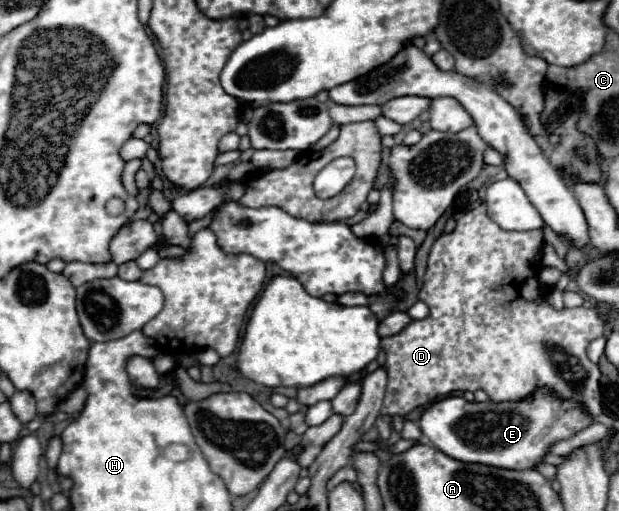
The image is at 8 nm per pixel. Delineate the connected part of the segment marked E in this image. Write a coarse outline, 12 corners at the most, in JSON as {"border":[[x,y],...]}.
{"border":[[545,386],[511,402],[447,396],[421,432],[449,458],[535,470],[591,424]]}

